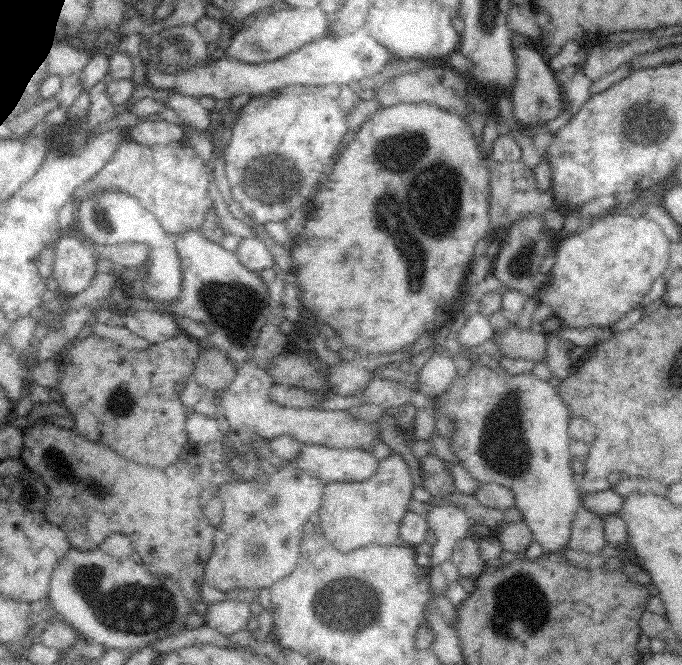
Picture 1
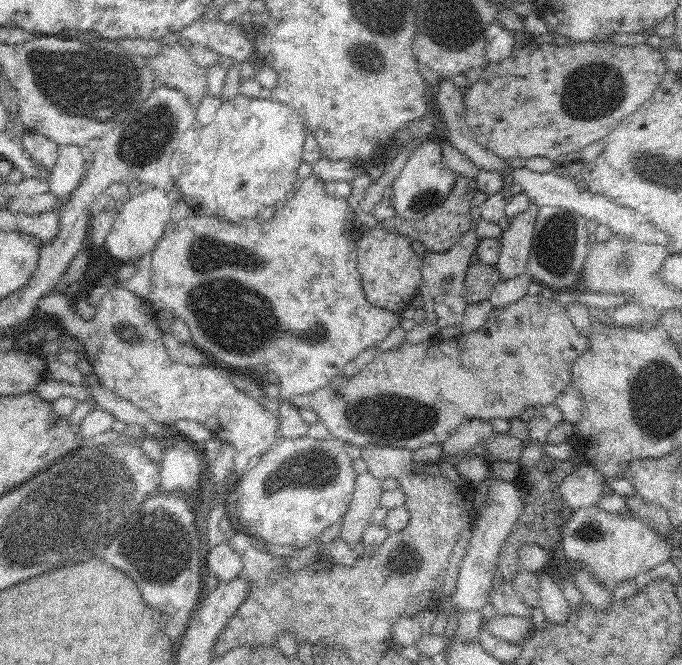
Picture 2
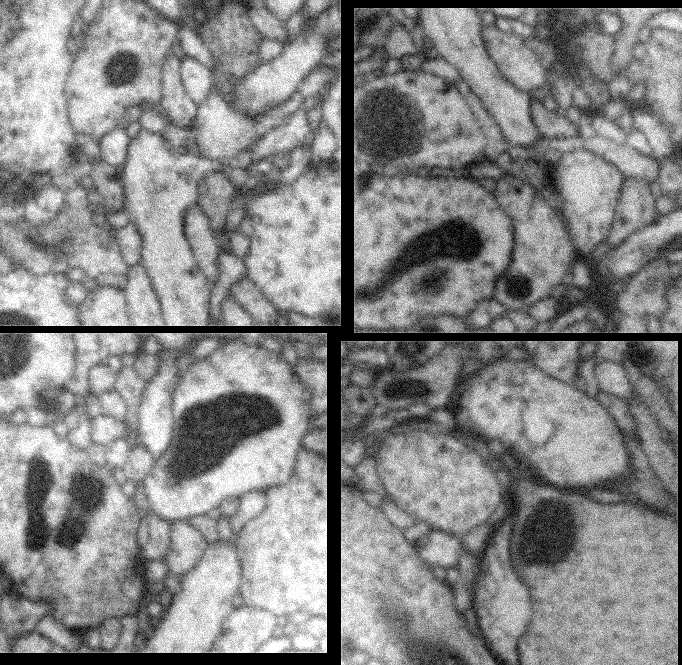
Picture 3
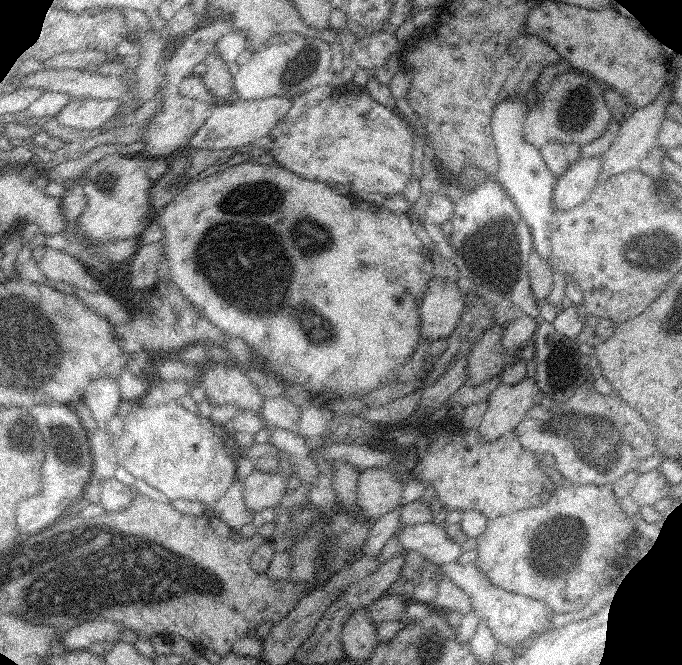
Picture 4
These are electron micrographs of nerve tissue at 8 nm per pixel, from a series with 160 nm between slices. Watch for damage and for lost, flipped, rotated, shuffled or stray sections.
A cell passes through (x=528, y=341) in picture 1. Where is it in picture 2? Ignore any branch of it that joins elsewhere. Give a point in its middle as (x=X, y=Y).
(x=366, y=490)

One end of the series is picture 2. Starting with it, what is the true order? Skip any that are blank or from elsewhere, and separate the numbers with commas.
2, 4, 1, 3

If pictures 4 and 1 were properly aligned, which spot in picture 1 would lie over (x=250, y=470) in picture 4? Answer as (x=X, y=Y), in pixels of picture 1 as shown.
(x=533, y=338)

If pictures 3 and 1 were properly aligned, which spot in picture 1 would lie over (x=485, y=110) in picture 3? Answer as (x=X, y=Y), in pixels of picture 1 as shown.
(x=299, y=85)

